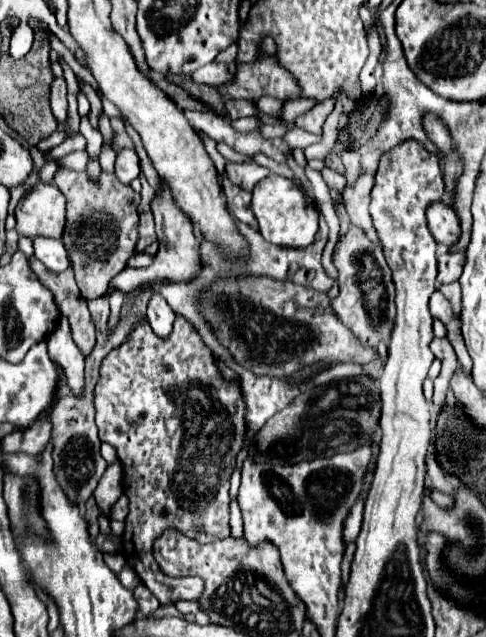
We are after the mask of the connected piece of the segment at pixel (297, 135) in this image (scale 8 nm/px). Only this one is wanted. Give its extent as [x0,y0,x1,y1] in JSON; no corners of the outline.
[284,128,322,150]

